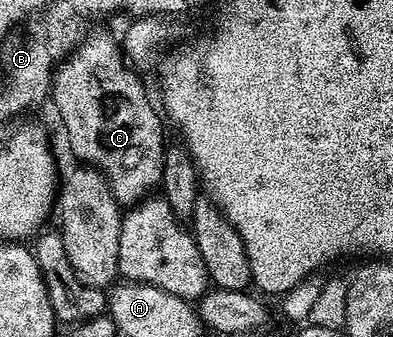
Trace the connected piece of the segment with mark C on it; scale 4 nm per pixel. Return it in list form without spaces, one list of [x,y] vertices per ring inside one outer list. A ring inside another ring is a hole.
[[[91,31],[89,35],[87,35],[85,39],[83,39],[82,43],[79,44],[78,47],[75,48],[74,51],[71,52],[70,55],[67,56],[65,60],[61,61],[61,63],[57,65],[56,71],[53,73],[52,76],[52,101],[54,100],[55,106],[58,107],[58,116],[60,119],[62,119],[63,126],[66,127],[66,140],[68,143],[70,143],[71,150],[74,151],[75,154],[78,155],[79,158],[83,160],[83,162],[81,163],[83,165],[89,166],[91,169],[98,169],[98,171],[101,172],[103,176],[106,177],[107,182],[110,184],[111,192],[118,200],[119,204],[121,204],[122,206],[137,206],[141,204],[143,200],[147,199],[147,197],[149,197],[151,193],[153,193],[150,192],[153,190],[153,188],[154,190],[157,189],[159,185],[161,185],[162,183],[162,168],[165,166],[165,154],[166,149],[168,147],[168,140],[166,140],[165,134],[162,133],[162,124],[164,125],[164,120],[163,117],[160,115],[159,109],[156,107],[156,104],[155,104],[156,109],[154,109],[154,104],[152,101],[150,101],[150,96],[148,93],[146,93],[145,86],[142,85],[141,78],[143,79],[143,77],[139,75],[139,73],[135,71],[135,69],[131,67],[131,65],[128,63],[127,57],[124,55],[124,48],[123,45],[120,43],[119,37],[117,40],[117,38],[114,37],[113,34],[110,32],[94,32],[94,33],[93,32],[94,31]]]

